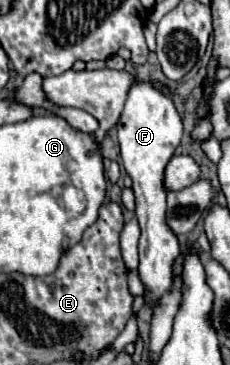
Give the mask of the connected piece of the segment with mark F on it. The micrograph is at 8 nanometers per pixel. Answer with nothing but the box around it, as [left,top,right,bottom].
[116,81,182,305]

